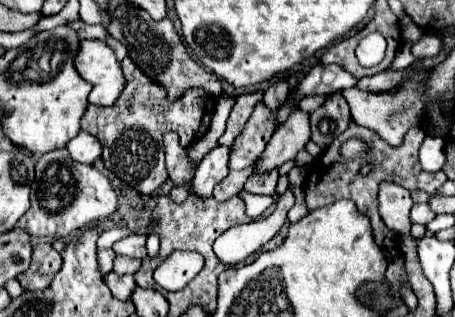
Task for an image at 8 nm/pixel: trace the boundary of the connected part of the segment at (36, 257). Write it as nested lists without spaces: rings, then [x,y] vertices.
[[[39,242],[33,248],[33,260],[29,270],[19,274],[17,278],[25,290],[45,290],[49,288],[59,268],[61,268],[61,254],[49,242]]]

